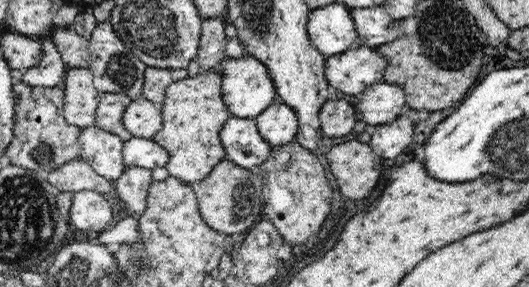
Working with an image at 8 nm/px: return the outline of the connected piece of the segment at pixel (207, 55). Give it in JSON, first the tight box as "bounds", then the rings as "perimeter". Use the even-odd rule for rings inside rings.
{"bounds":[196,18,228,71],"perimeter":[[[207,18],[202,22],[201,40],[196,61],[201,70],[213,71],[220,67],[226,57],[225,49],[228,41],[226,24],[218,18]]]}

